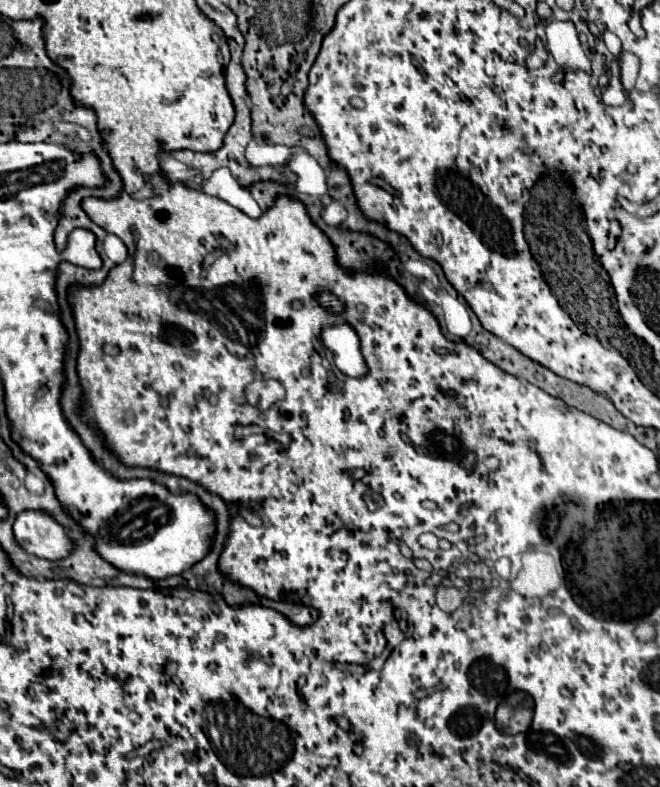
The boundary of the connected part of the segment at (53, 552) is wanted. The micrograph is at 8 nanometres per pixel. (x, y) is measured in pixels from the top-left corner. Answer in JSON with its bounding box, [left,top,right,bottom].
[13,511,73,561]

